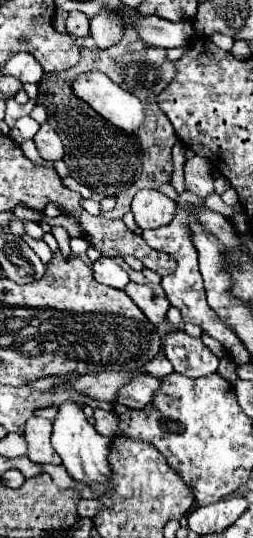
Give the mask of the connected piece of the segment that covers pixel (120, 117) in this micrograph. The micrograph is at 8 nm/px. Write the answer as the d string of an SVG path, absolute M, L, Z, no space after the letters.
M100 71L80 73L72 81L72 91L78 99L88 103L98 115L112 125L134 133L142 127L144 109L142 103L128 91L120 89L112 79Z

